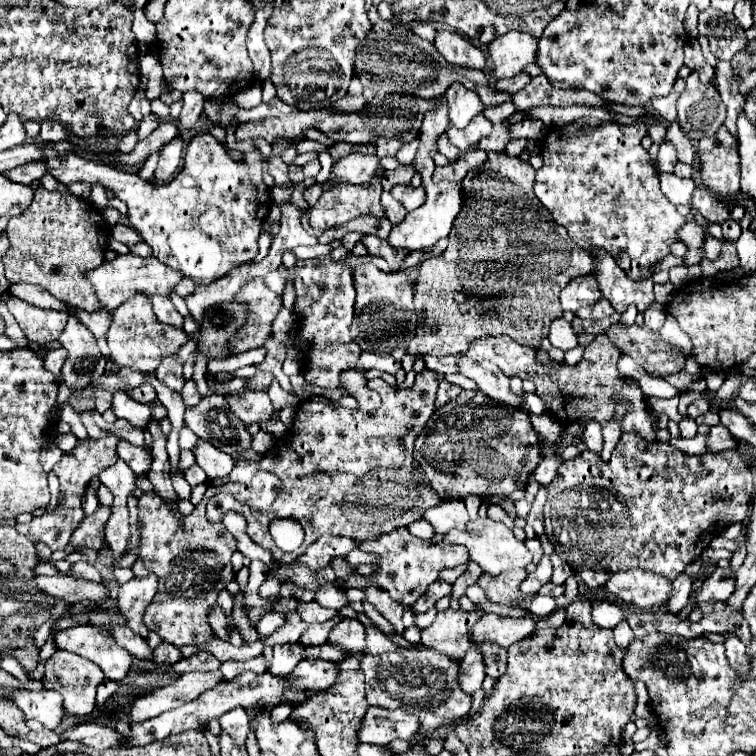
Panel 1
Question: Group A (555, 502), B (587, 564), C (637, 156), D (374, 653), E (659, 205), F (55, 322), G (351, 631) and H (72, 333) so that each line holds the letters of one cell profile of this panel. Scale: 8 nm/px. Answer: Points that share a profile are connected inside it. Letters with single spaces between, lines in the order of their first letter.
A B
C E
D
F
G
H

